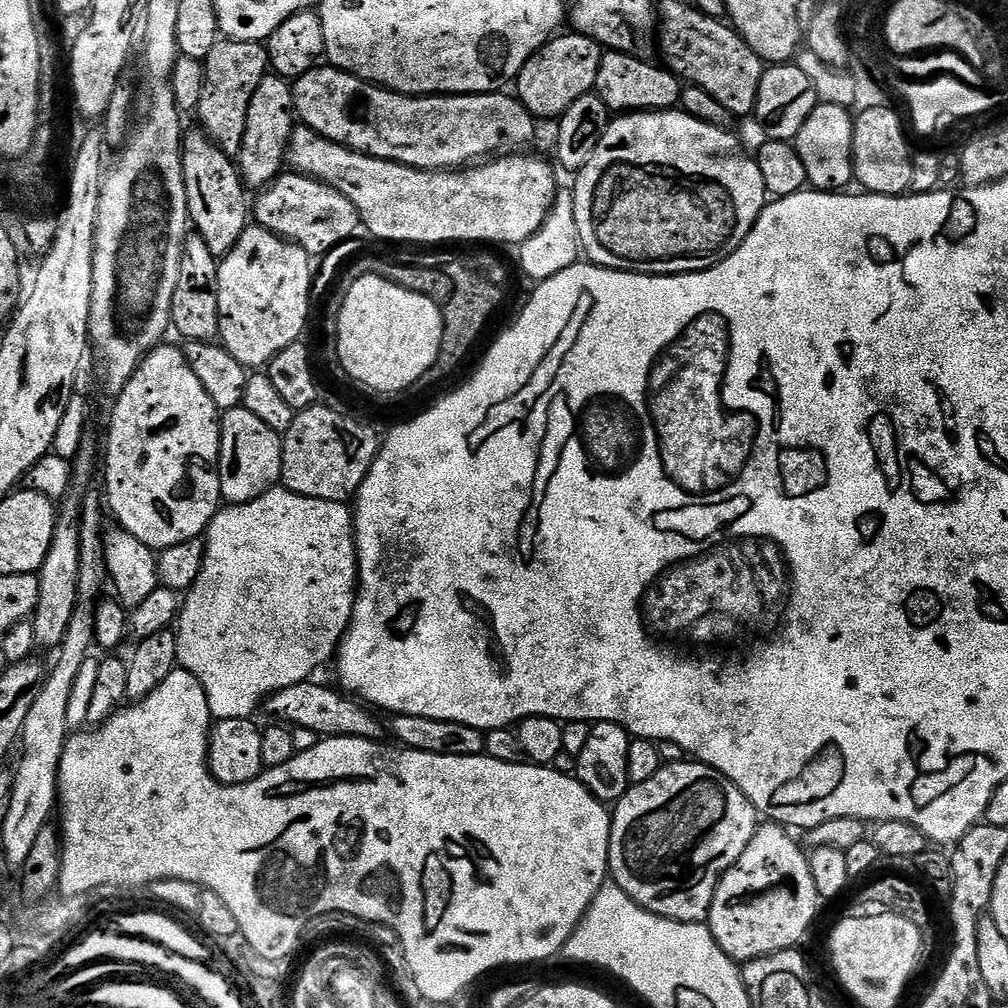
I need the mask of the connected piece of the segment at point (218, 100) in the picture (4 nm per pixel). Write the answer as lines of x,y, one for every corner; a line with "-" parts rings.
217,39
214,50
210,50
204,65
204,89
198,109
198,117
203,131
207,132
219,148
233,158
239,157
244,147
246,118
254,90
269,75
268,50
260,42
242,42
241,40

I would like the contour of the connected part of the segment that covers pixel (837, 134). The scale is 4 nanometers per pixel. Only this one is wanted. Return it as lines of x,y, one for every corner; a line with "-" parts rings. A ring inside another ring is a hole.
817,103
806,118
794,141
802,166
806,166
808,184
817,192
839,193
854,180
853,152
855,150
856,122
853,113
842,106

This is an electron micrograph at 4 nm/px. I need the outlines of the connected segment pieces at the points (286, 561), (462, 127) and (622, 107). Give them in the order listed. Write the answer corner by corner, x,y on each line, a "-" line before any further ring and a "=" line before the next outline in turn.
277,486
272,488
265,496
254,498
245,504
228,504
221,507
216,517
208,524
206,539
204,540
204,565
198,574
198,578
194,582
194,586
188,589
182,600
182,607
178,617
178,631
176,632
176,663
179,667
184,668
190,674
194,674
194,678
198,678
198,682
206,690
206,698
208,705
212,711
213,721
221,720
247,720
255,717
256,707
263,705
268,697
273,696
278,690
286,690
286,686
298,686
299,684
311,681
313,679
312,672
316,672
328,659
337,655
340,642
344,639
344,633
348,630
348,623
352,620
352,605
354,603
354,512
347,503
339,500
319,500
318,498
310,498
309,496
300,496
297,492
291,492
290,489
=
331,66
311,68
293,81
292,85
293,109
303,127
322,134
330,142
341,144
352,152
360,152
363,156
373,156
379,160
392,160
411,168
460,170
497,154
527,149
524,147
536,136
537,117
515,95
503,96
505,93
500,90
466,96
407,96
=
605,51
595,87
600,101
616,114
663,112
675,109
680,103
682,91
680,77
659,63
658,65
648,63
652,62
635,54

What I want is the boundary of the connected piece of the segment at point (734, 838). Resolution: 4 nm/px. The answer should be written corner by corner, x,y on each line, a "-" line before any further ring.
699,762
665,763
658,770
658,774
654,774
654,778
649,778
647,782
641,784
631,785
628,793
622,799
615,801
612,812
608,870
616,887
625,892
640,907
645,908
647,912
652,912
655,916
665,916
667,920
677,920
683,924
704,924
710,914
710,906
714,902
714,894
720,884
720,879
736,865
738,858
742,858
746,846
750,846
754,838
757,827
758,813
755,806
749,802
746,794
735,782
725,778
718,770
714,770
709,764

